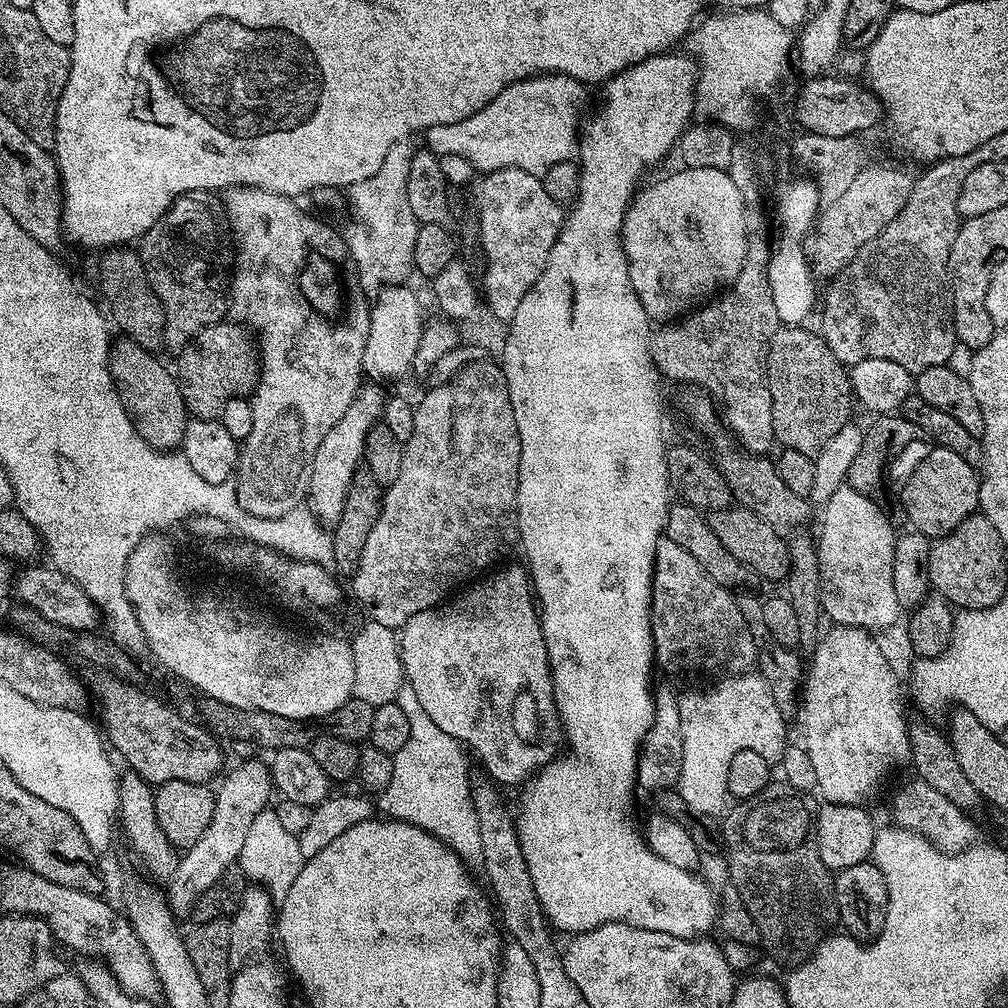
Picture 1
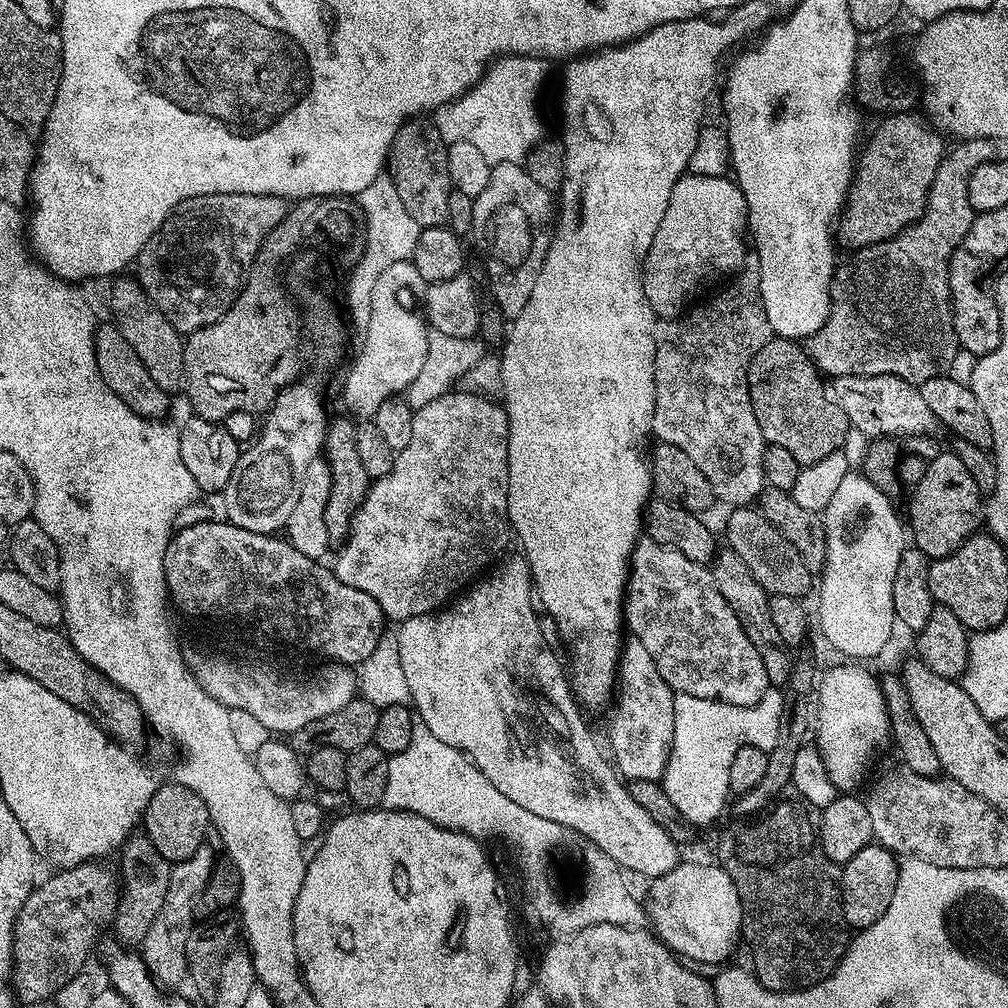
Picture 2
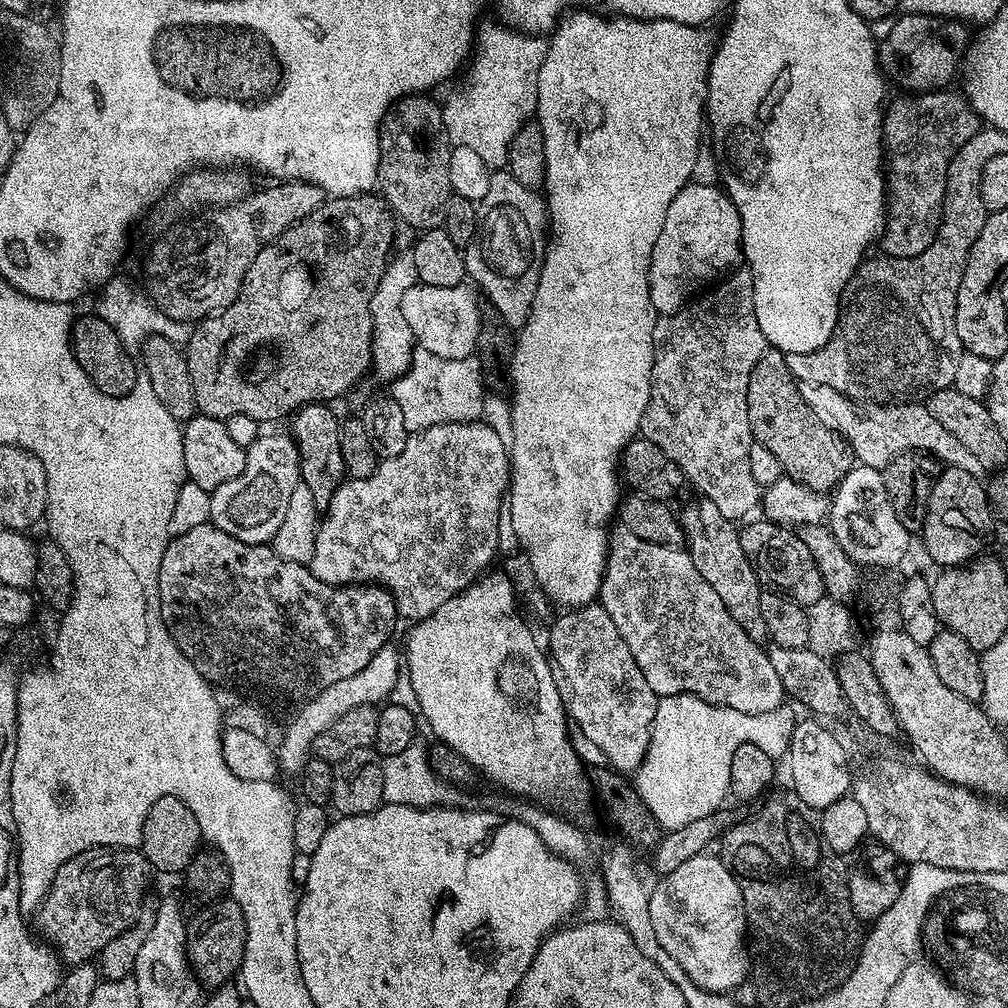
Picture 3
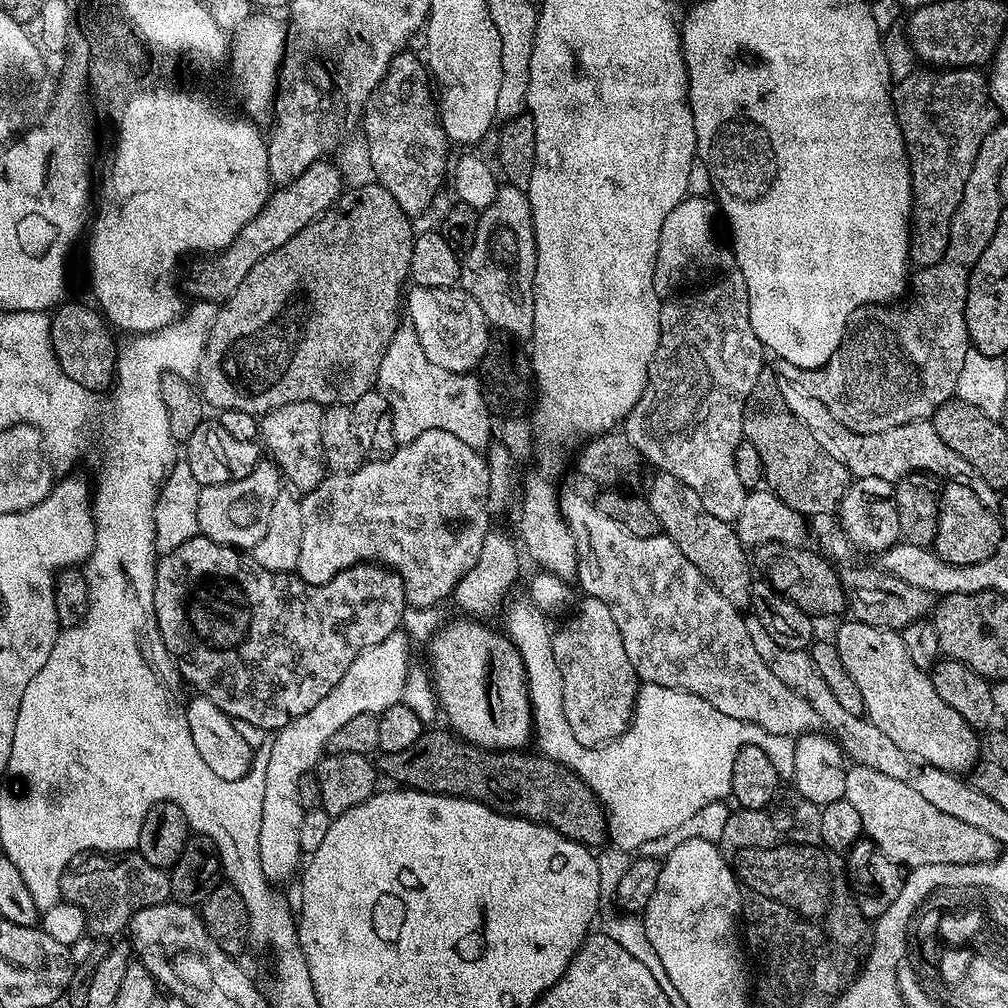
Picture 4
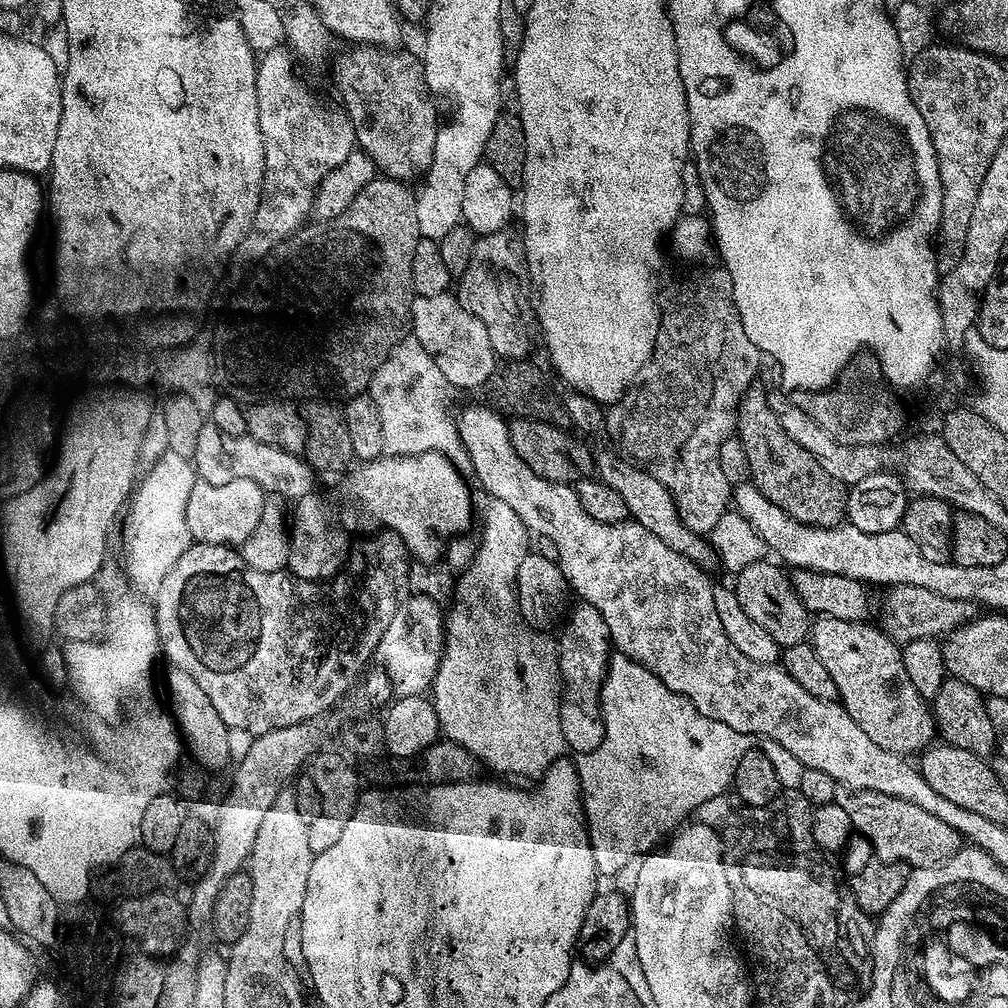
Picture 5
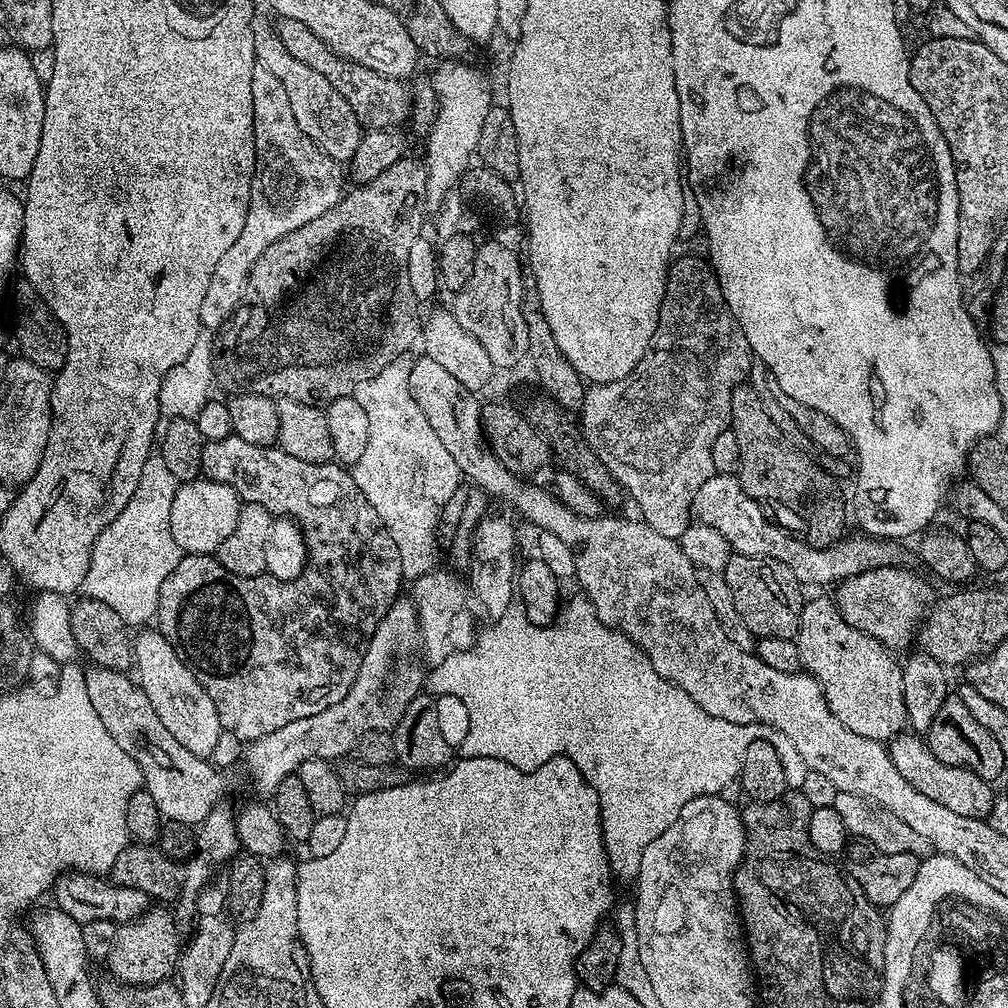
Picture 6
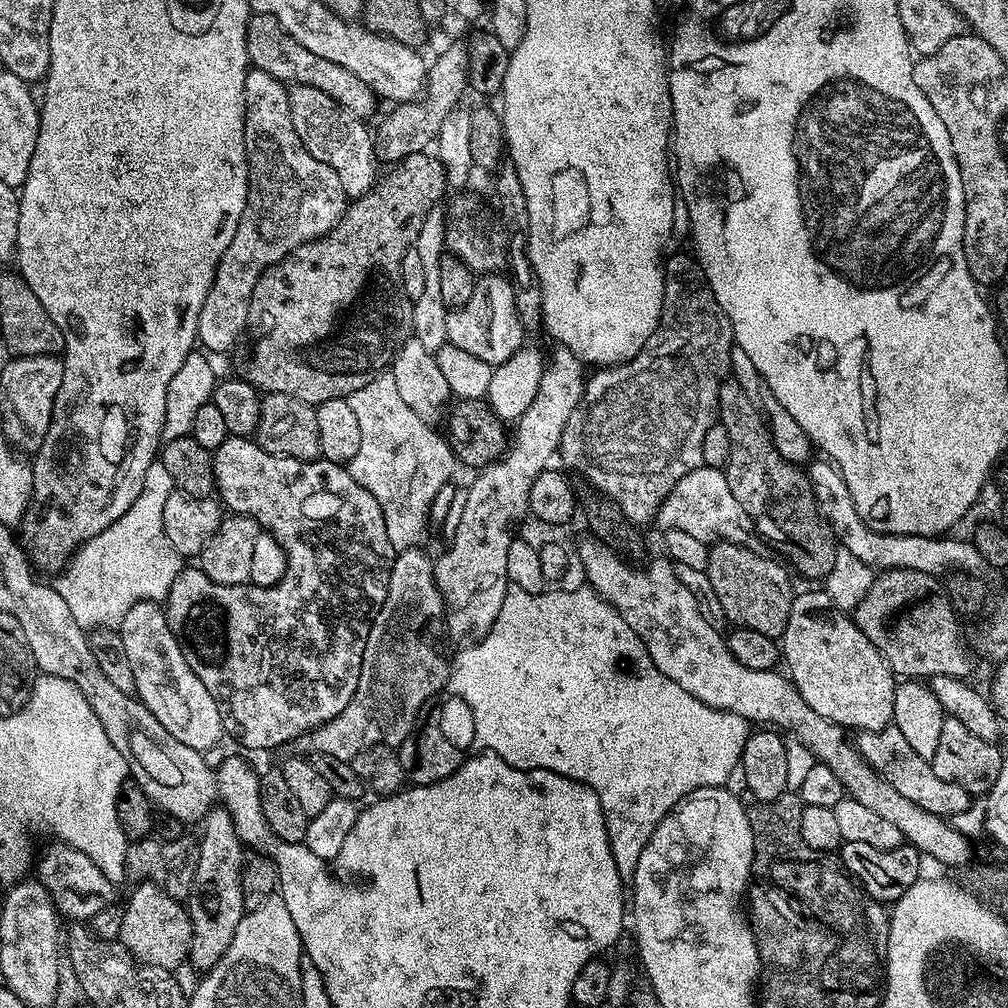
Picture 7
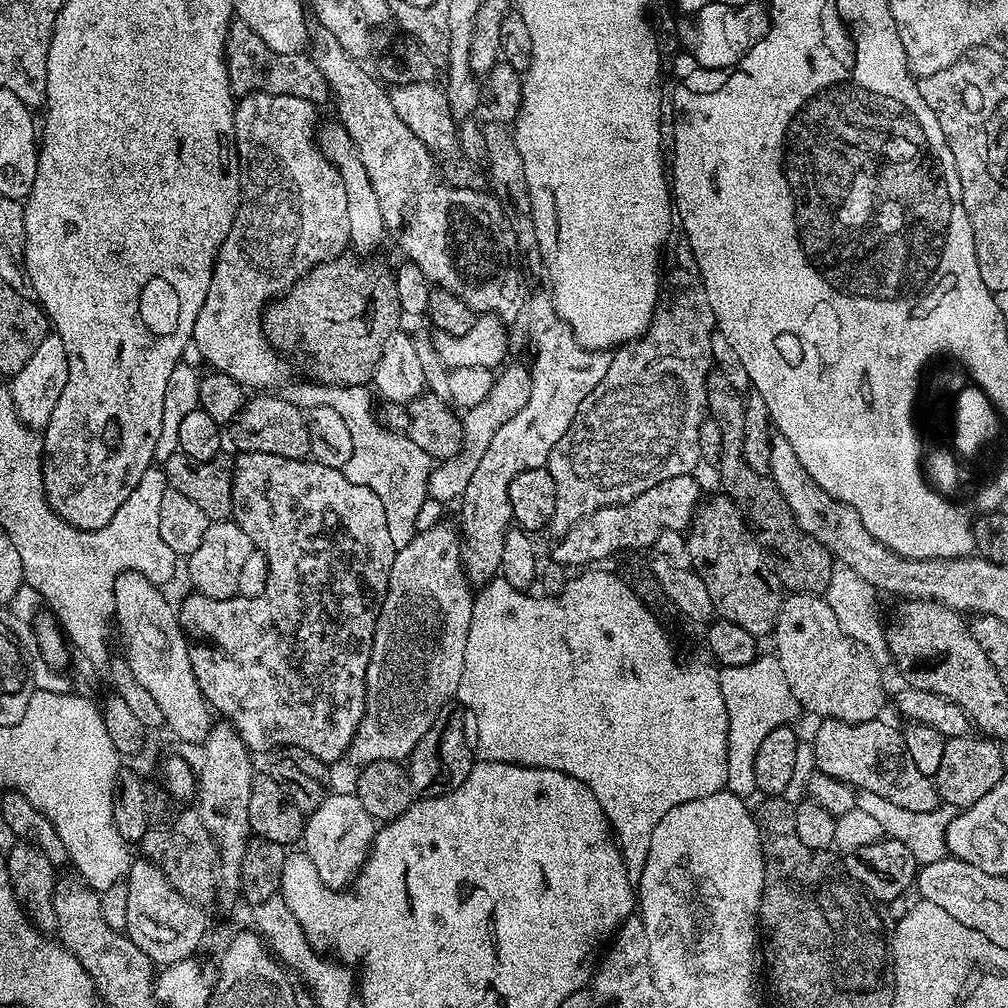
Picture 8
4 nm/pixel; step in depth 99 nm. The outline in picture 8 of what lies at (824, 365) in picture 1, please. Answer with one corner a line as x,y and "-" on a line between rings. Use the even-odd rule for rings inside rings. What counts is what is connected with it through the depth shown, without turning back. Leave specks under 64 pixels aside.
713,370
706,378
706,398
708,416
718,424
722,432
718,470
720,480
724,483
723,495
736,503
756,536
756,541
772,557
773,571
779,578
781,587
794,594
823,595
828,588
835,557
826,550
826,546
822,546
822,542
818,542
813,536
807,536
802,526
798,526
790,506
786,504
786,498
778,490
772,477
763,472
755,472
744,460
746,410
742,392
732,385
732,380
726,373

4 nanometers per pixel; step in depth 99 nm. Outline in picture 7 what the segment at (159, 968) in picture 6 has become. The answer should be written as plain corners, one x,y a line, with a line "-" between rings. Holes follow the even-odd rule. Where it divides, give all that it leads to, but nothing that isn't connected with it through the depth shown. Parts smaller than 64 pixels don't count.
140,882
135,887
120,916
118,939
140,963
176,970
180,963
188,960
188,951
192,945
192,920
188,916
187,907
153,884

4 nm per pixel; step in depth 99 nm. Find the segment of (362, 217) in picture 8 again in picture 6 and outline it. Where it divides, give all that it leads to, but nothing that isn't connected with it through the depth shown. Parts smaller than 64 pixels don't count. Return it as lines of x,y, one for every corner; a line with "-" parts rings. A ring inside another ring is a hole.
273,27
256,32
255,54
261,71
274,74
286,92
293,111
294,120
304,136
310,138
332,160
349,163
361,144
364,126
357,118
349,102
334,89
329,81
316,70
296,58
283,46
280,36

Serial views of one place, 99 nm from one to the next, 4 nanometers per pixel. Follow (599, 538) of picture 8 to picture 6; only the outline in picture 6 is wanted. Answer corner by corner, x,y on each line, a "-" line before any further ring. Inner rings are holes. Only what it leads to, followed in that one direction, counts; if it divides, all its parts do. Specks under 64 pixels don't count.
717,474
702,482
692,499
691,511
699,523
718,530
718,534
726,538
729,549
735,555
774,558
774,562
782,562
782,566
789,568
794,578
804,586
832,583
835,585
850,576
869,572
871,568
891,568
901,563
901,545
897,541
867,534
855,534
856,536
852,537
849,535
837,540
829,548
815,548
780,527
763,504
759,504
757,500
750,498
750,494
746,494
746,490
742,490
735,475

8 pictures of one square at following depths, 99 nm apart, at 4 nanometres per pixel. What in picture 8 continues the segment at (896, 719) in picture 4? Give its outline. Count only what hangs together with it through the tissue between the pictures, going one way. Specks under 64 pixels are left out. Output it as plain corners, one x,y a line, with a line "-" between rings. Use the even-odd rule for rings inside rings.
797,592
781,599
780,609
776,615
776,649
774,655
790,682
790,690
797,704
805,713
813,712
816,718
841,720
857,724
877,719
884,708
884,680
880,677
882,668
876,664
867,646
859,644
841,629
838,619
827,604
823,595
808,595

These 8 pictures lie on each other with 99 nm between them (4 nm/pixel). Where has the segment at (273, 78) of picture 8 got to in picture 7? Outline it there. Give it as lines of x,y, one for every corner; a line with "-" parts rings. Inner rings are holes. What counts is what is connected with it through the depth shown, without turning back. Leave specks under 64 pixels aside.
257,12
249,15
246,50
249,65
257,72
273,76
281,85
305,84
315,90
325,91
335,102
361,118
369,118
368,116
376,112
378,97
368,89
366,82
350,74
346,66
338,66
334,62
326,62
326,58
318,58
318,54
310,54
310,50
306,50
306,46
302,46
295,38
286,34
280,23
270,14

